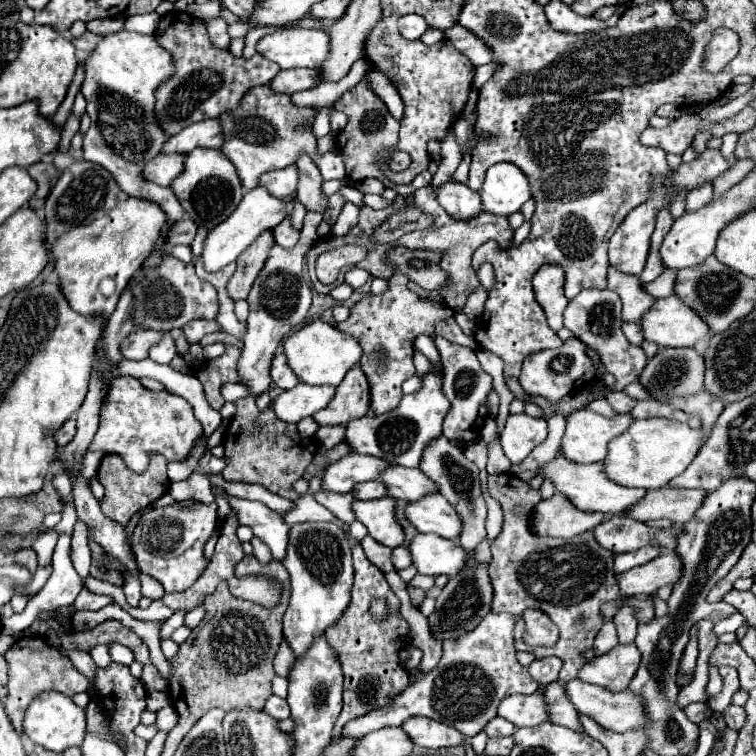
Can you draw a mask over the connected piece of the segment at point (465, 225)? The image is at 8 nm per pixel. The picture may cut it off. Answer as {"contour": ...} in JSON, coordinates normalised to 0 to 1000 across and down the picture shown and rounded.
{"contour":[[[560,247],[554,253],[549,253],[549,258],[544,261],[544,274],[552,274],[557,276],[562,284],[573,287],[573,298],[560,303],[560,306],[544,306],[538,311],[533,311],[530,316],[525,316],[522,321],[517,321],[515,327],[525,327],[525,324],[533,324],[533,327],[541,327],[541,329],[573,329],[573,332],[589,332],[586,343],[583,343],[583,356],[589,356],[594,361],[594,366],[599,369],[599,377],[583,388],[578,385],[560,385],[554,377],[549,377],[548,373],[540,373],[540,381],[552,388],[557,396],[571,396],[591,403],[594,409],[599,411],[612,411],[615,406],[615,396],[631,385],[634,380],[634,369],[628,369],[628,358],[623,353],[623,337],[626,332],[639,324],[642,319],[647,316],[655,316],[660,319],[660,327],[663,329],[673,329],[679,324],[679,303],[673,298],[673,290],[671,287],[657,287],[652,282],[642,282],[636,279],[634,284],[623,287],[623,290],[599,290],[591,284],[589,276],[583,276],[583,271],[578,271],[575,266],[575,253],[570,247]]]}

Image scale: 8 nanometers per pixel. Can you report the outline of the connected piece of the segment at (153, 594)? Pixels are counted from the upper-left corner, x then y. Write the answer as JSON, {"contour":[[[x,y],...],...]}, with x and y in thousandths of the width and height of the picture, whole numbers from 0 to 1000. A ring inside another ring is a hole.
{"contour":[[[187,761],[187,776],[189,776],[189,790],[197,790],[197,792],[216,792],[218,782],[213,779],[213,774],[197,763],[197,761]]]}

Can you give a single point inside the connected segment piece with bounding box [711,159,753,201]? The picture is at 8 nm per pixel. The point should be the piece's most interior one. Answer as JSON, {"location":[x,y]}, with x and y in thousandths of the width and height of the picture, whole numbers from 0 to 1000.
{"location":[960,238]}

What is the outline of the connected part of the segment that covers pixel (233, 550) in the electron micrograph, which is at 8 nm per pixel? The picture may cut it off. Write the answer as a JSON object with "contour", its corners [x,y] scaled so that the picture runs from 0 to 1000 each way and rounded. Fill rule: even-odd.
{"contour":[[[306,676],[290,700],[290,716],[287,716],[284,731],[282,731],[274,753],[247,782],[234,784],[234,787],[231,784],[218,787],[216,795],[221,803],[226,803],[231,808],[258,806],[258,803],[269,800],[271,790],[279,787],[292,769],[300,769],[308,763],[308,750],[321,737],[321,724],[313,710],[313,697],[316,697],[313,679]]]}

